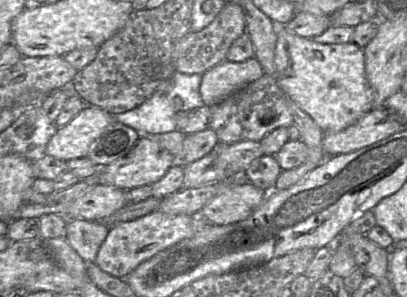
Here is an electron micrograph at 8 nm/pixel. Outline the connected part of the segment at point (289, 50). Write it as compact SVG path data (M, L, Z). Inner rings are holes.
M274 22L276 46L274 63L275 79L286 97L298 104L323 133L335 133L344 130L373 109L373 93L365 74L363 48L356 44L323 44L312 38L300 37L287 31L285 24Z

